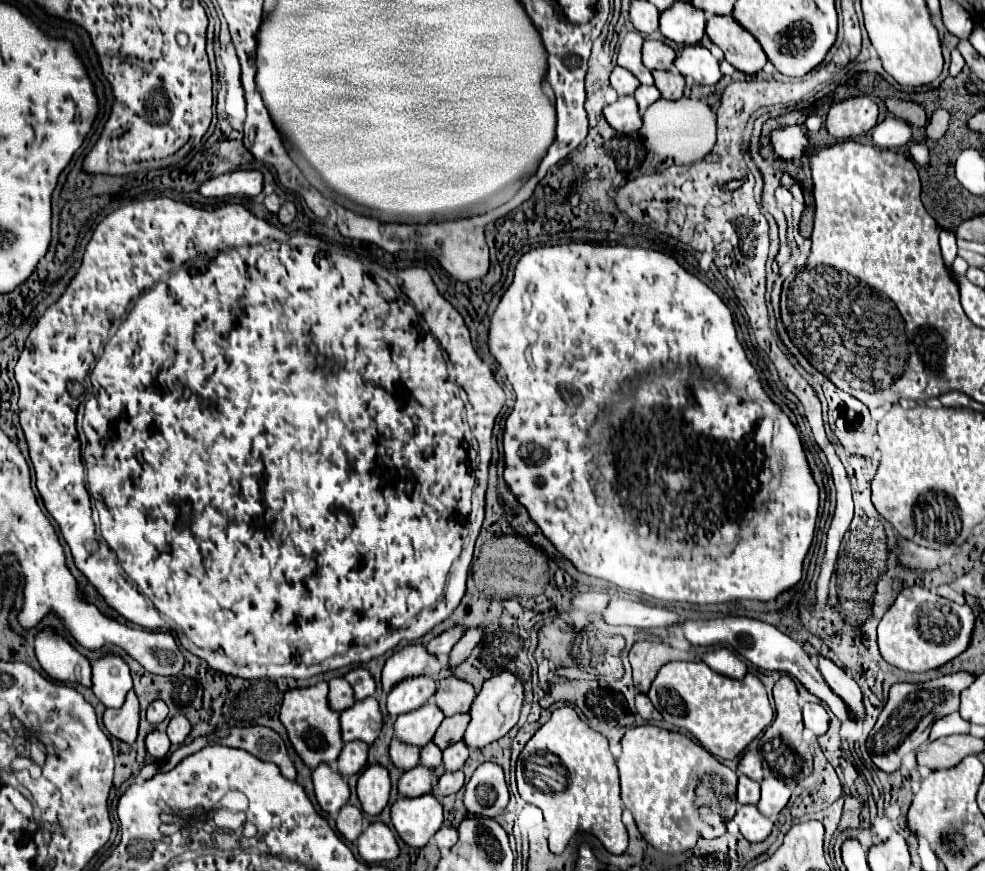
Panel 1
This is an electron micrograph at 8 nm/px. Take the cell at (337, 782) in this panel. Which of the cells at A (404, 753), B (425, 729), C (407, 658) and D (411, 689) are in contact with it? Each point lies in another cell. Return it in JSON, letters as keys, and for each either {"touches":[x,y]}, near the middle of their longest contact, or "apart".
{"A":"apart","B":"apart","C":"apart","D":"apart"}

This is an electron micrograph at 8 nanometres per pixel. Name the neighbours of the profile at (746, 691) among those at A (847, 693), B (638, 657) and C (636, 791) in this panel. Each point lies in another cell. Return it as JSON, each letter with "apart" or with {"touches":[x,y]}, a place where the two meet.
{"A":"apart","B":{"touches":[668,662]},"C":{"touches":[708,750]}}

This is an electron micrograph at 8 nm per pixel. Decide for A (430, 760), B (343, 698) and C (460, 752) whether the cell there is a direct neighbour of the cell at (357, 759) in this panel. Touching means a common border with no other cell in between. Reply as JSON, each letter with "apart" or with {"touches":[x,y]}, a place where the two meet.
{"A":"apart","B":"apart","C":"apart"}

